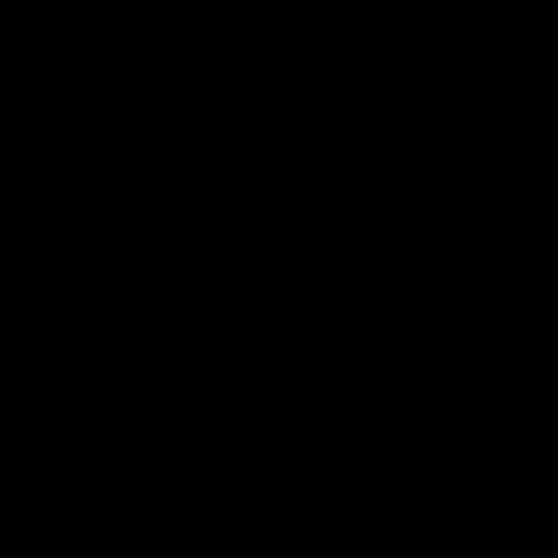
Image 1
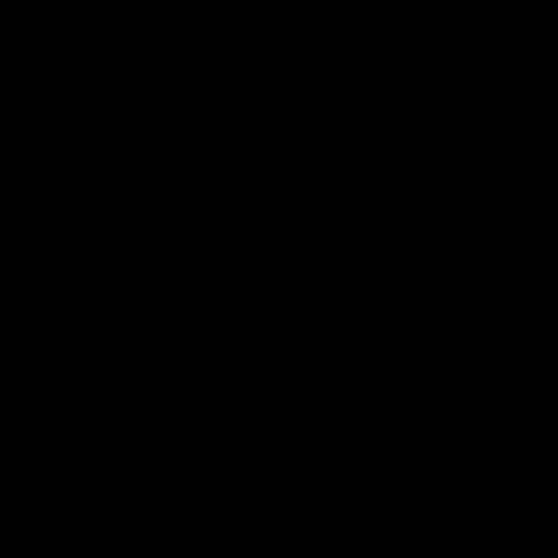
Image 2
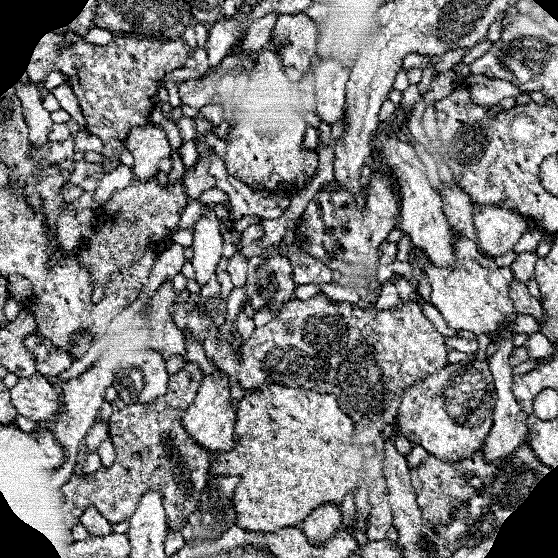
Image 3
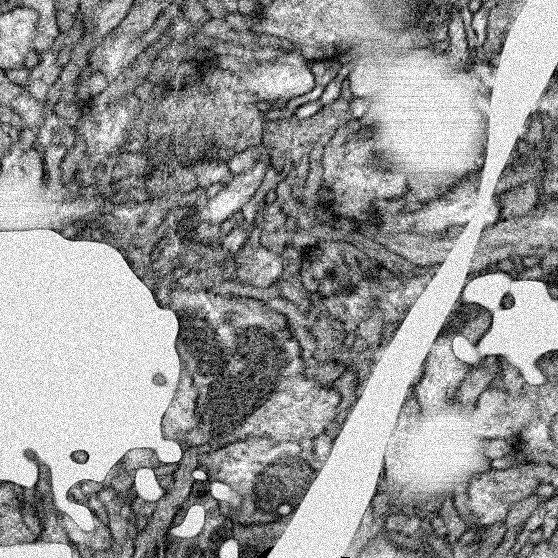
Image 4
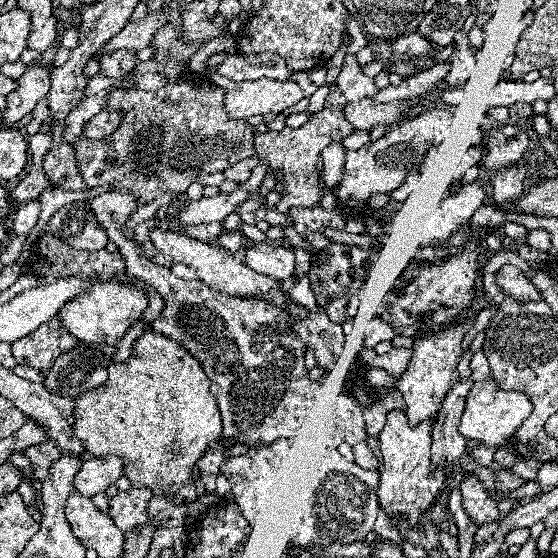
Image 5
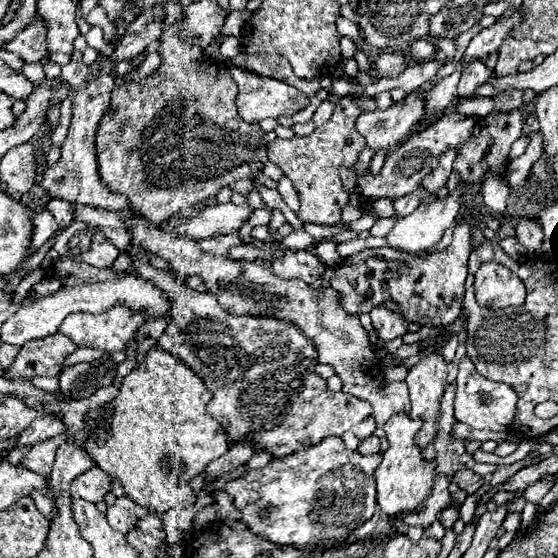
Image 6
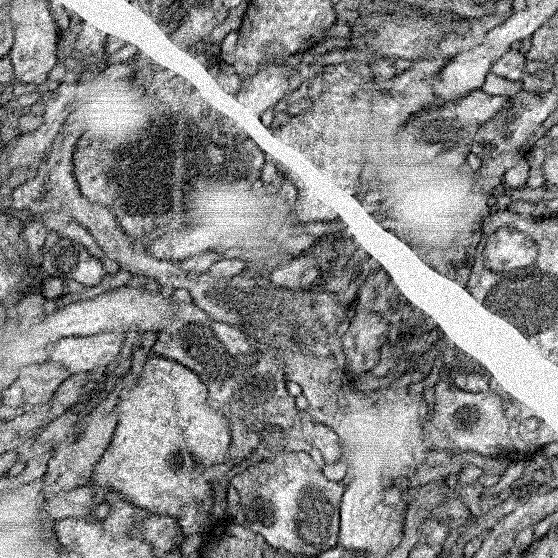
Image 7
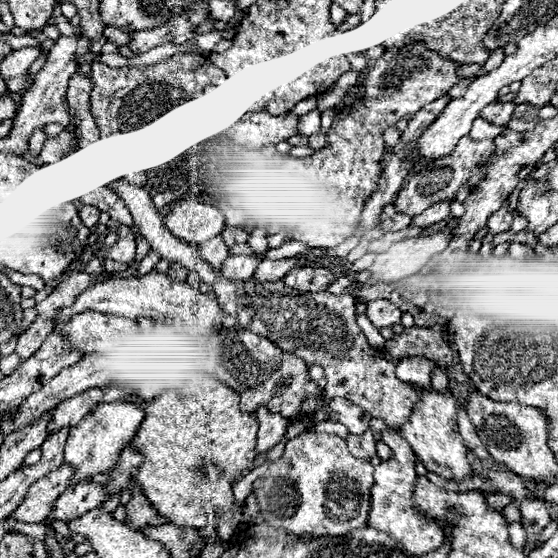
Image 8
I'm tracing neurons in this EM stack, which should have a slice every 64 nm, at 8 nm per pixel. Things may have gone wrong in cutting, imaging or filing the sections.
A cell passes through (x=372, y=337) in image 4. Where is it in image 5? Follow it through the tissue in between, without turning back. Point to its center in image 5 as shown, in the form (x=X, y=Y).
(x=376, y=331)

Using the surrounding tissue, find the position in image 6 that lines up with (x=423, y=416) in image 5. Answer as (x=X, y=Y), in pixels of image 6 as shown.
(x=421, y=407)

